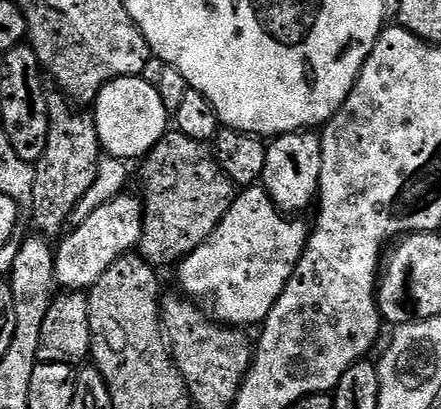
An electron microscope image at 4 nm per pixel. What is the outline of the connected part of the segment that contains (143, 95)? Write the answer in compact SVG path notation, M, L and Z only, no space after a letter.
M124 76L106 85L96 98L94 119L101 149L125 162L139 161L147 156L170 128L170 114L166 106L162 106L156 86L138 76Z

